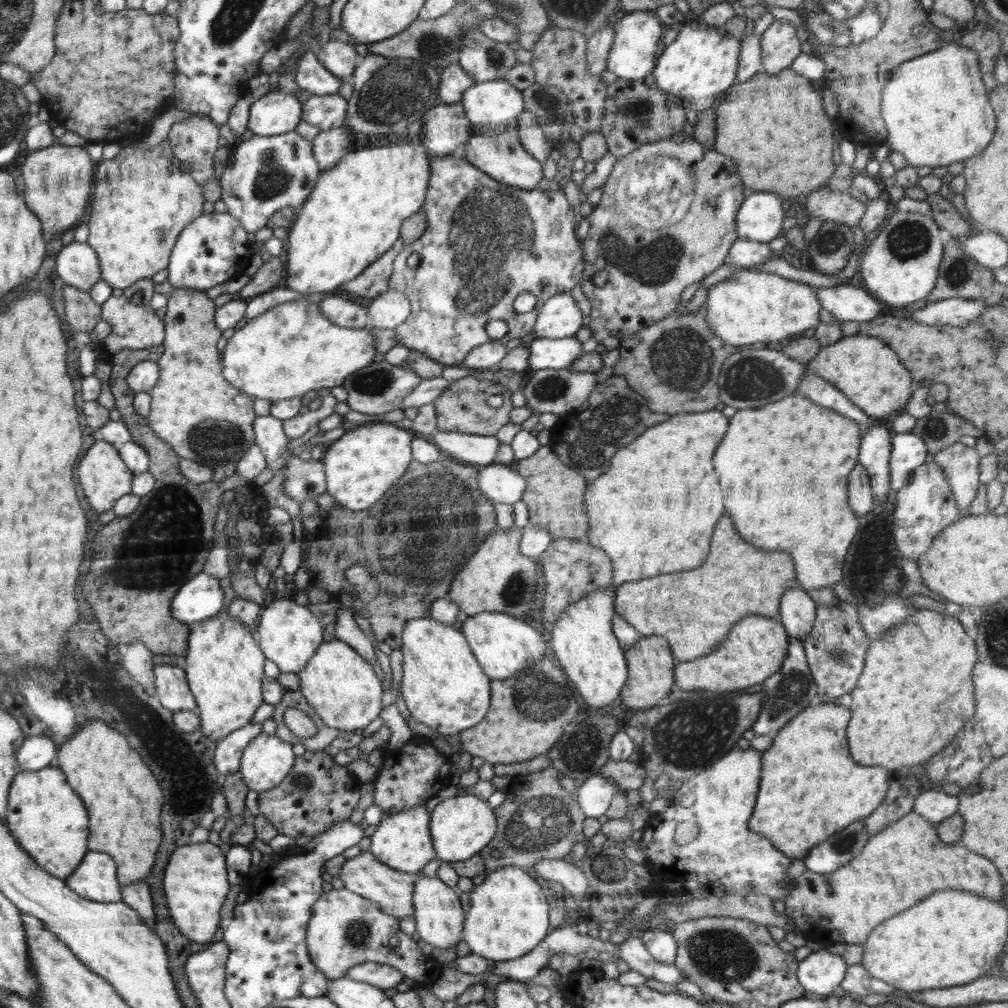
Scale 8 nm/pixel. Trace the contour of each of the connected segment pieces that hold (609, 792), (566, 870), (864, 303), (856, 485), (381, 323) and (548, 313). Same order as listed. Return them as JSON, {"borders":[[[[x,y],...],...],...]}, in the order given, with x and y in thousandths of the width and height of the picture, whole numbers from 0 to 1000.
{"borders":[[[[586,769],[576,777],[571,787],[572,797],[582,812],[593,813],[604,804],[613,785],[614,781],[605,773]]],[[[560,852],[556,853],[538,853],[530,858],[532,867],[538,871],[555,875],[562,884],[569,889],[574,897],[582,892],[581,882],[583,881],[582,871],[577,866],[575,859],[572,857],[563,857]]],[[[843,280],[829,285],[809,286],[809,289],[814,306],[821,308],[833,319],[860,319],[873,312],[869,295]]],[[[853,459],[847,462],[847,466],[843,468],[841,498],[849,510],[861,510],[863,506],[868,506],[863,471]]],[[[387,286],[376,295],[370,296],[364,306],[366,323],[377,326],[393,326],[406,315],[407,311],[406,296]]],[[[566,290],[545,296],[536,306],[531,325],[533,335],[556,336],[570,334],[578,323],[575,310]]]]}

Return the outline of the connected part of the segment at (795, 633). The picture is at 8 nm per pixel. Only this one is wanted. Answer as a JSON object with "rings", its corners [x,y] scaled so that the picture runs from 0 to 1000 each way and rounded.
{"rings":[[[794,581],[777,589],[773,614],[784,633],[797,634],[806,625],[811,600]]]}

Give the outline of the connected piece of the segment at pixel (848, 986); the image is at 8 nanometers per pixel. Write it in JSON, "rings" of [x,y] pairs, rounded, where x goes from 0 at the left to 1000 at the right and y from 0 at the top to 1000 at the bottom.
{"rings":[[[852,955],[843,957],[837,972],[833,975],[832,984],[849,990],[861,986],[889,986],[889,979],[863,968],[863,965]]]}

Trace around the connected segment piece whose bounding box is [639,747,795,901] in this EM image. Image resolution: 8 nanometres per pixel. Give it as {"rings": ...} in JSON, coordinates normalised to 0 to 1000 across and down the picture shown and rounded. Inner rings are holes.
{"rings":[[[746,741],[726,744],[677,777],[672,786],[663,791],[661,806],[645,809],[634,838],[641,848],[638,858],[648,871],[661,867],[668,867],[670,871],[675,865],[687,870],[689,865],[694,869],[708,867],[706,871],[713,871],[722,888],[756,886],[768,894],[778,893],[787,885],[788,874],[784,873],[783,878],[776,874],[787,853],[768,841],[764,833],[742,823],[754,776],[754,750],[755,746]],[[680,814],[691,817],[694,826],[687,835],[673,839],[669,833],[671,820]]]}

